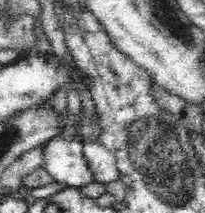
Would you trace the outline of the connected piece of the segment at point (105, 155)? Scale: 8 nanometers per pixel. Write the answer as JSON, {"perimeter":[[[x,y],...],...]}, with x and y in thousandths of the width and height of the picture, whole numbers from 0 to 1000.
{"perimeter":[[[488,662],[410,667],[400,714],[459,850],[527,864],[576,845],[571,742]]]}

